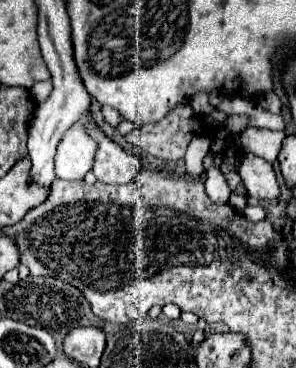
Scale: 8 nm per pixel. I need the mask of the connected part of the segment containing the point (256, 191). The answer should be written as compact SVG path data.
M242 154L238 158L236 168L248 190L248 196L256 200L270 200L270 202L280 198L280 186L272 164L268 164L266 160L254 154Z

